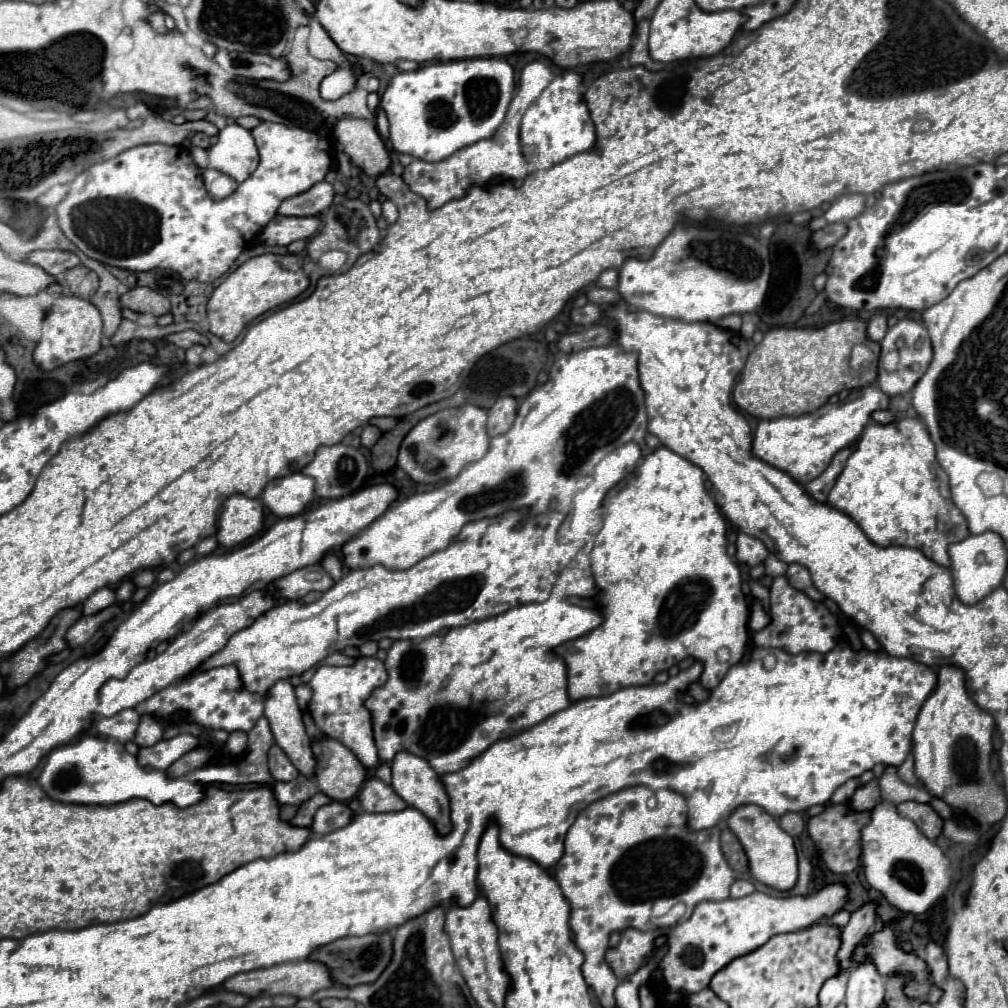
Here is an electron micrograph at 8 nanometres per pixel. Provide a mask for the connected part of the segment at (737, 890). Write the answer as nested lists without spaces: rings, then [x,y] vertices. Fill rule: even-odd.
[[[736,880],[730,888],[730,898],[742,898],[742,896],[748,896],[754,892],[754,884],[750,880]]]

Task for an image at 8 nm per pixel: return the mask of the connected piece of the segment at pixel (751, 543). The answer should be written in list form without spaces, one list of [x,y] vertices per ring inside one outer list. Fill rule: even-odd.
[[[738,534],[738,540],[736,540],[736,560],[738,564],[746,566],[746,568],[754,568],[758,564],[762,564],[768,556],[768,550],[766,546],[758,540],[758,538],[752,538],[748,534]]]

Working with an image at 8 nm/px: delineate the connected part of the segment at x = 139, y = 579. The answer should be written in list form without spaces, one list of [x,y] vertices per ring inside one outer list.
[[[140,570],[132,578],[134,578],[134,584],[136,586],[144,586],[144,588],[148,588],[148,586],[152,586],[156,582],[156,576],[154,576],[152,570]]]

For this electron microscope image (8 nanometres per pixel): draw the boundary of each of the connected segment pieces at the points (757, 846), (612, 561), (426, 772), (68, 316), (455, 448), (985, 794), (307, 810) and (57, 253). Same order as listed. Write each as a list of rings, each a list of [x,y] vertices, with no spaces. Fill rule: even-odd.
[[[740,806],[738,810],[734,810],[734,814],[730,814],[726,824],[742,842],[746,856],[748,856],[750,874],[756,880],[760,880],[766,886],[772,886],[776,890],[790,890],[796,884],[798,860],[796,860],[794,840],[790,834],[786,834],[778,826],[778,820],[774,816],[766,814],[766,810],[762,810],[760,806]]]
[[[660,446],[650,456],[646,456],[644,462],[630,474],[624,488],[618,494],[614,494],[614,498],[608,502],[608,506],[604,510],[604,524],[602,524],[600,532],[596,534],[596,542],[594,542],[594,548],[590,552],[590,562],[592,562],[592,570],[594,570],[594,582],[598,582],[596,600],[598,600],[598,610],[600,610],[600,616],[602,616],[602,624],[598,628],[594,628],[590,634],[584,634],[576,640],[564,642],[564,644],[554,648],[554,654],[558,654],[566,664],[566,670],[568,670],[568,698],[572,702],[582,700],[582,698],[596,698],[598,694],[602,694],[602,690],[612,694],[614,690],[618,690],[622,686],[646,686],[654,680],[656,674],[660,674],[664,670],[670,670],[672,666],[676,666],[684,658],[694,658],[694,660],[702,662],[700,684],[706,690],[712,690],[724,678],[726,670],[730,666],[734,666],[734,662],[742,660],[744,650],[746,650],[748,640],[750,640],[748,626],[746,626],[746,622],[750,618],[750,608],[748,608],[746,598],[742,594],[742,570],[726,552],[726,520],[720,514],[716,502],[706,492],[704,480],[702,480],[702,470],[696,464],[692,464],[686,458],[674,454],[666,446]]]
[[[398,752],[396,758],[392,760],[392,788],[408,806],[412,806],[412,808],[420,810],[422,814],[426,814],[426,818],[430,818],[430,822],[434,824],[438,834],[446,836],[452,830],[448,794],[442,786],[440,776],[430,768],[430,764],[426,760],[418,758],[410,752]]]
[[[60,296],[54,300],[42,324],[42,338],[34,348],[34,364],[42,370],[54,370],[68,362],[88,358],[102,348],[102,318],[94,304],[76,296]]]
[[[464,404],[460,408],[440,410],[422,422],[418,422],[402,440],[398,466],[414,480],[422,484],[436,484],[440,480],[456,478],[464,466],[480,460],[488,452],[486,412],[478,406]]]
[[[938,666],[934,692],[920,708],[914,726],[914,768],[932,796],[944,798],[954,810],[970,814],[974,822],[996,824],[1006,816],[1002,786],[990,772],[994,718],[966,692],[966,674],[958,666]]]
[[[316,792],[310,800],[306,800],[306,802],[300,806],[300,810],[298,810],[298,814],[294,816],[292,824],[296,824],[296,826],[310,826],[310,822],[312,822],[312,818],[314,818],[316,810],[318,810],[320,806],[324,806],[326,802],[330,802],[330,798],[326,798],[326,794],[322,794],[322,792]]]
[[[38,250],[38,252],[26,254],[22,260],[34,262],[36,266],[42,266],[42,270],[46,270],[46,274],[54,274],[54,276],[60,276],[66,270],[80,264],[76,254],[62,252],[62,250]]]

